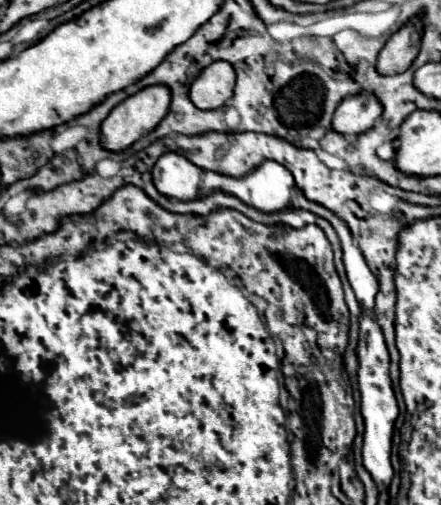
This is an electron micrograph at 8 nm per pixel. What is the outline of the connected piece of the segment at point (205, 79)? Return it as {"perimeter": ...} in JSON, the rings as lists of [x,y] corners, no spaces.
{"perimeter":[[[216,60],[206,66],[190,86],[190,100],[200,110],[214,110],[230,102],[236,84],[234,66],[226,60]]]}

